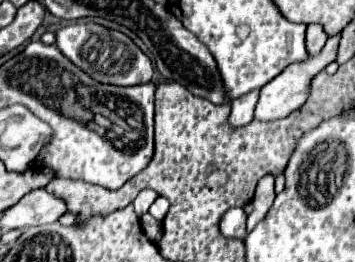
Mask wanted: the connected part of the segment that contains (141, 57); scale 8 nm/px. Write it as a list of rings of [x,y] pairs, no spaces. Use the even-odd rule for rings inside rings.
[[[72,23],[56,31],[56,47],[76,67],[100,83],[128,87],[148,83],[152,79],[152,61],[130,37],[120,31],[112,31],[96,23]]]

